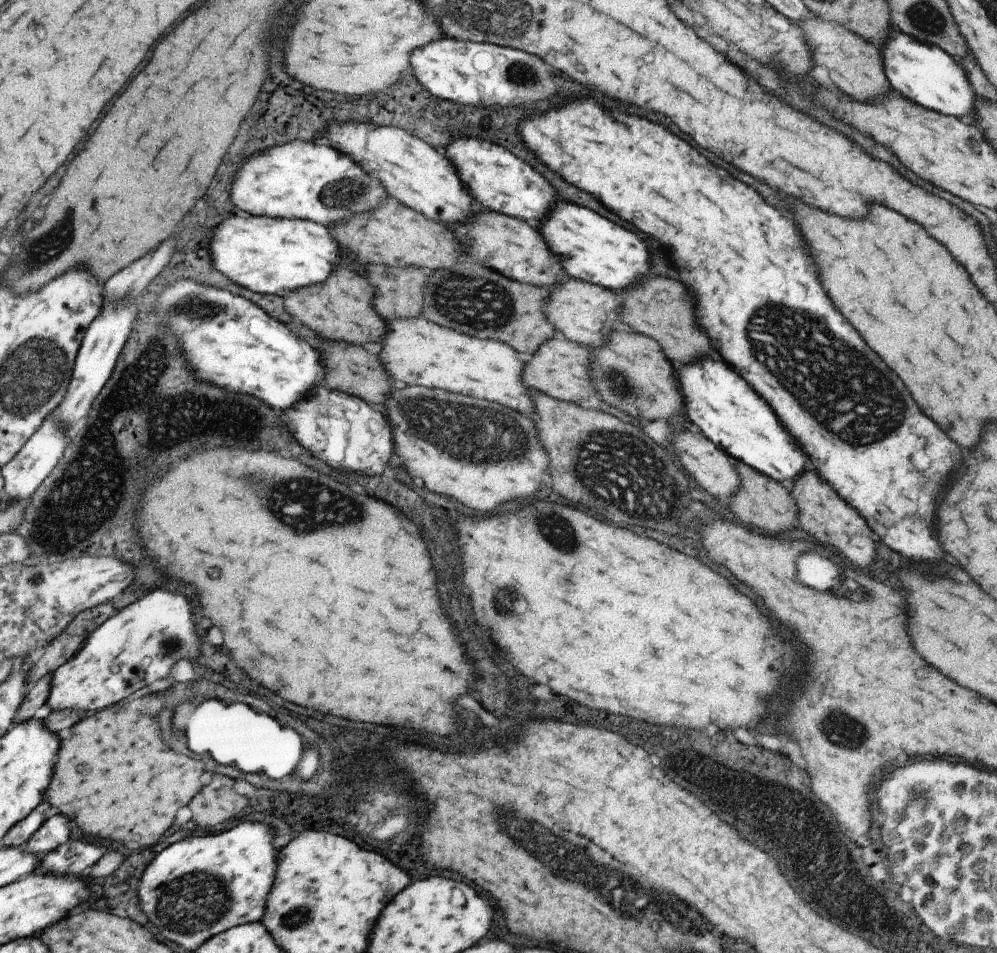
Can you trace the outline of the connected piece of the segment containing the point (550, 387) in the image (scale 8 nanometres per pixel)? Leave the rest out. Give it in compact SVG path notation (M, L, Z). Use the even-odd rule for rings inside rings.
M555 334L531 354L528 362L522 364L520 377L529 389L534 389L555 400L579 405L595 391L587 370L589 370L588 347Z

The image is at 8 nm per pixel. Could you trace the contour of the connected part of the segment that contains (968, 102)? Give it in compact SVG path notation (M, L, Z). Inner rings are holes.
M892 27L878 51L881 53L883 72L885 72L892 91L905 96L913 104L919 104L927 110L955 116L955 118L969 116L975 120L973 108L977 96L974 94L964 70L944 50L911 38L905 32Z

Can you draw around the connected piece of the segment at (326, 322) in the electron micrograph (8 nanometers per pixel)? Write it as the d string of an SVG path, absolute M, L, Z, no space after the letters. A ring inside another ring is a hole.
M348 261L343 266L335 266L321 284L311 284L282 294L282 308L290 318L297 318L301 325L311 328L323 340L360 346L379 342L385 334L385 321L371 306L374 296L367 278L358 272L355 263Z

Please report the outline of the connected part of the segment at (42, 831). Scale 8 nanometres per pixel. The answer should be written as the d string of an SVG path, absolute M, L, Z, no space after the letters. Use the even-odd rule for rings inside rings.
M55 814L45 819L23 846L25 852L38 858L46 852L55 850L57 846L61 846L67 838L69 838L69 820L67 816Z

